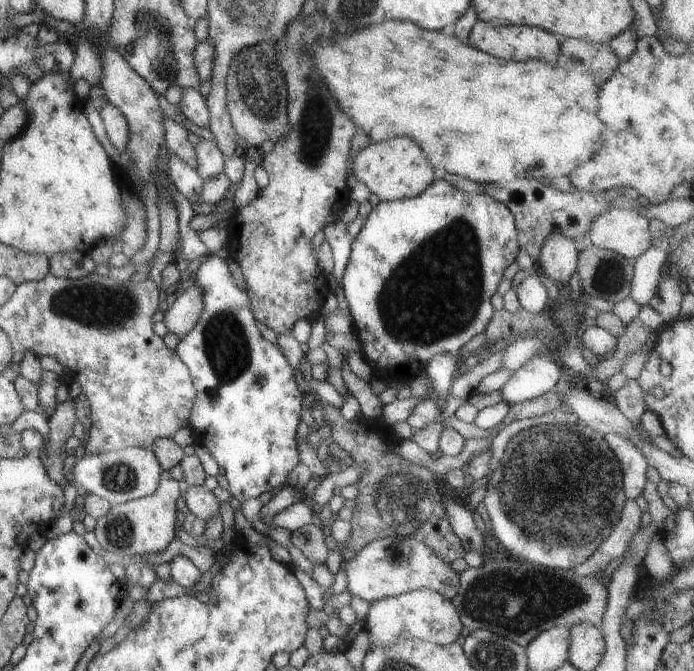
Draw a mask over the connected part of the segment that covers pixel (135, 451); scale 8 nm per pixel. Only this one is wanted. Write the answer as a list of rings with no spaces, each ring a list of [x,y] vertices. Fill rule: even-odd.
[[[128,447],[104,454],[85,454],[76,462],[73,474],[73,483],[84,488],[87,494],[98,495],[112,505],[119,505],[154,494],[158,490],[162,468],[151,448]]]

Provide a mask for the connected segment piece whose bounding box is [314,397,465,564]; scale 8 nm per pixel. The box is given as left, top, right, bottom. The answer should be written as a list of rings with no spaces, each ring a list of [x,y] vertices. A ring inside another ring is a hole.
[[[317,397],[314,406],[324,408],[324,422],[331,429],[331,437],[339,450],[352,456],[354,466],[362,469],[362,478],[358,484],[356,507],[350,521],[352,534],[346,542],[346,548],[352,555],[360,552],[370,541],[386,537],[410,537],[426,543],[444,562],[451,564],[465,555],[460,538],[451,530],[451,524],[444,512],[440,488],[436,484],[434,473],[424,466],[418,466],[405,460],[400,454],[392,452],[392,446],[400,439],[396,437],[392,425],[380,426],[378,421],[361,418],[357,422],[348,421],[340,409],[326,404]]]

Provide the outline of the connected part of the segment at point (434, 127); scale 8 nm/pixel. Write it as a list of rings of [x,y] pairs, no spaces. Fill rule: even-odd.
[[[394,20],[368,26],[352,38],[334,34],[330,40],[314,42],[308,54],[314,68],[320,70],[332,88],[330,92],[338,100],[340,110],[358,128],[364,129],[372,143],[392,137],[412,138],[437,172],[458,174],[484,185],[524,177],[552,180],[569,175],[576,166],[588,162],[602,146],[602,128],[590,126],[590,122],[598,122],[594,116],[601,86],[596,84],[590,68],[574,58],[564,58],[564,64],[548,64],[542,60],[506,62],[472,50],[466,40],[462,44],[455,35],[450,38],[440,30],[424,30],[414,22],[402,24]]]

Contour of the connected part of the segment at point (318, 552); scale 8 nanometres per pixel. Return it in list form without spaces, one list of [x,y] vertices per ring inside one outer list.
[[[315,521],[292,531],[292,542],[314,565],[326,565],[330,550],[324,543],[323,524]]]

